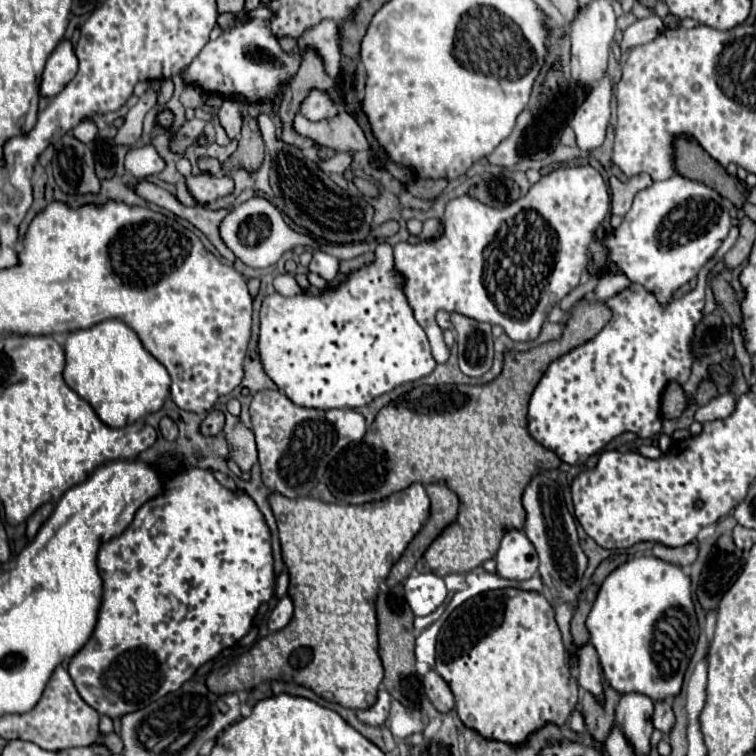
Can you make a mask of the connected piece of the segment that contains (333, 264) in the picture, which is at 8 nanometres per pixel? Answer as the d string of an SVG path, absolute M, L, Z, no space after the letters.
M313 252L313 260L309 262L309 272L319 274L325 280L335 278L339 270L339 260L327 252Z

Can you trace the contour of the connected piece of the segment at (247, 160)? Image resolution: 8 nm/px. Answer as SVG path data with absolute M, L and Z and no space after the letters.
M245 118L243 128L241 128L241 138L239 138L239 148L223 164L223 168L231 170L231 168L243 166L247 170L257 170L263 162L263 154L265 154L265 144L263 144L259 124L255 118Z

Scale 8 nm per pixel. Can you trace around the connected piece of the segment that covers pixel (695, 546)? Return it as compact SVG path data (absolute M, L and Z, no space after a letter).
M689 542L687 546L679 546L679 548L671 548L671 546L663 546L663 544L655 544L653 546L653 556L673 562L677 566L689 566L695 562L697 558L697 550L699 550L699 542Z

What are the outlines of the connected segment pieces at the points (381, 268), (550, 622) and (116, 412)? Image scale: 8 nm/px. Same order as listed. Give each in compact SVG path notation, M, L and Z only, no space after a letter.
M387 242L375 248L373 264L351 272L341 286L321 296L267 296L261 306L259 354L265 372L289 400L321 410L365 406L399 384L431 374L437 364L407 304Z
M519 588L489 590L455 608L439 630L435 670L449 684L463 724L489 740L523 744L527 736L545 722L567 722L577 704L577 682L569 672L567 652L561 642L553 606L539 592Z
M105 320L87 330L71 332L65 342L65 358L63 378L67 386L87 400L99 420L111 428L123 428L157 412L169 396L169 372L121 320Z

